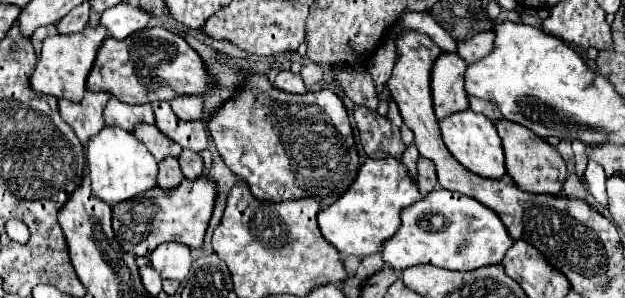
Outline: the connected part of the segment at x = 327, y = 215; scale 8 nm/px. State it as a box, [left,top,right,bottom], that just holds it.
[317,158,421,256]

